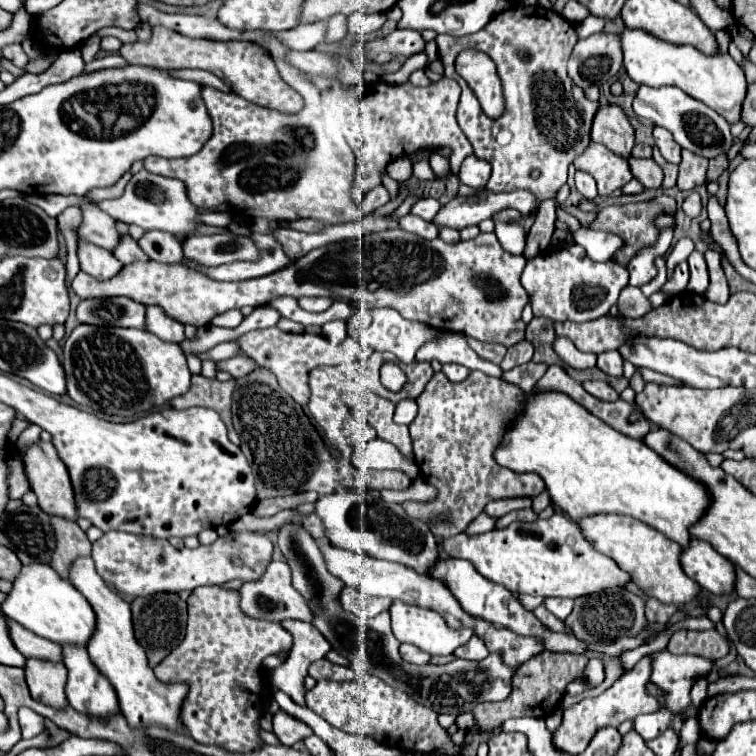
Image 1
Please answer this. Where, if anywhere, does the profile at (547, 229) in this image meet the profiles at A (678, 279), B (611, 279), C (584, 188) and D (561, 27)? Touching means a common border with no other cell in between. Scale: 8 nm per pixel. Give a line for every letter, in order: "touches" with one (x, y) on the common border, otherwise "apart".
A: apart
B: touches (538, 253)
C: apart
D: touches (545, 199)

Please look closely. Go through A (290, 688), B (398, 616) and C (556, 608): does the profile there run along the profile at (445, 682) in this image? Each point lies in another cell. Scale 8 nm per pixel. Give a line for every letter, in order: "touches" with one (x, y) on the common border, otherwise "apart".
A: touches (321, 634)
B: touches (391, 629)
C: apart

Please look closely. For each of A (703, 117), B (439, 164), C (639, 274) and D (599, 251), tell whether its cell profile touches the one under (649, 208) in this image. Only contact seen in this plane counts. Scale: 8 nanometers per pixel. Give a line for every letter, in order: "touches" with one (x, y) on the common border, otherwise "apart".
A: apart
B: apart
C: touches (644, 247)
D: touches (611, 233)

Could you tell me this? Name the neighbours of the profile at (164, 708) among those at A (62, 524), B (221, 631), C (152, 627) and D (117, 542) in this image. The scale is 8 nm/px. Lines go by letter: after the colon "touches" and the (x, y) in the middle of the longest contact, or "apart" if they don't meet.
A: touches (74, 560)
B: touches (184, 695)
C: touches (136, 639)
D: touches (104, 579)

